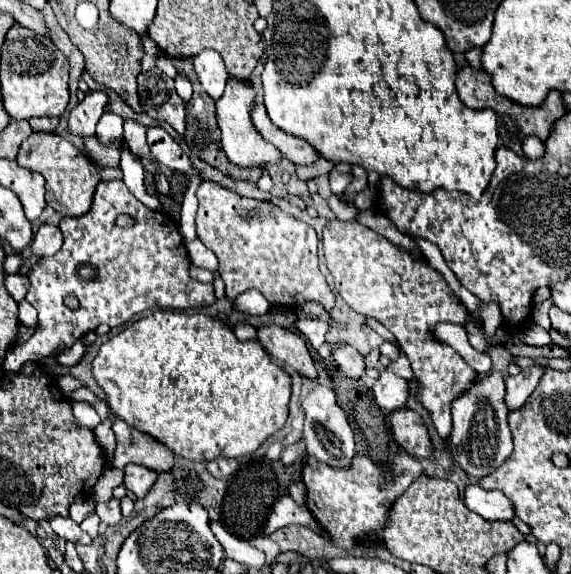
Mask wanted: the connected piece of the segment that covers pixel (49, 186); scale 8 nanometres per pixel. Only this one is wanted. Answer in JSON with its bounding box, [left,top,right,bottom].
[17,133,101,217]

